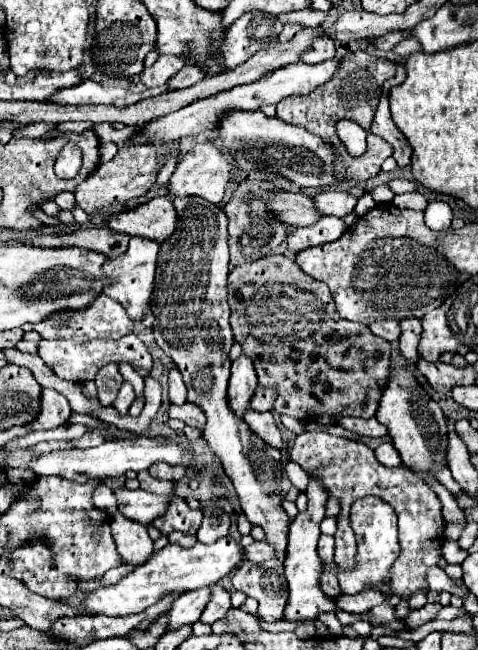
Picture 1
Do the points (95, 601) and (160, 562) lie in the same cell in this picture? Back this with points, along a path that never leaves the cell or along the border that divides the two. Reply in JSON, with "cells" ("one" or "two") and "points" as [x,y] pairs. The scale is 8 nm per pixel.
{"cells":"one","points":[[98,605],[138,576]]}

